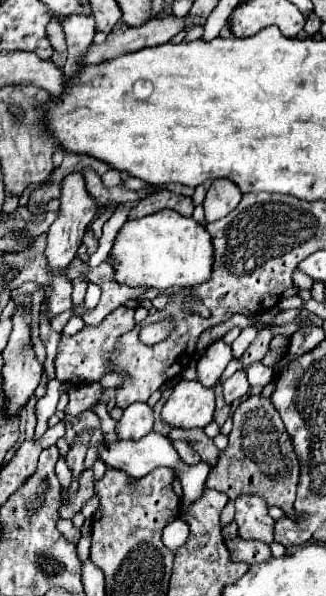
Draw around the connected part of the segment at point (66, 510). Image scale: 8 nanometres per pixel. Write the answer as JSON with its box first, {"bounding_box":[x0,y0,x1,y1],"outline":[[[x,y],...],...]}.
{"bounding_box":[61,469,93,519],"outline":[[[85,469],[85,473],[81,475],[81,491],[73,497],[67,497],[67,501],[63,503],[61,507],[61,517],[63,519],[73,519],[81,507],[93,497],[93,471],[91,469]]]}

